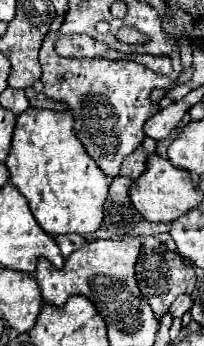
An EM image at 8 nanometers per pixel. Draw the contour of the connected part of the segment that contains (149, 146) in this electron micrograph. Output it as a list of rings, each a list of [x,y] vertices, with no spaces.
[[[146,137],[128,158],[124,158],[118,176],[126,176],[126,178],[136,180],[144,172],[144,158],[148,158],[148,152],[154,152],[154,150],[156,150],[156,141]]]

